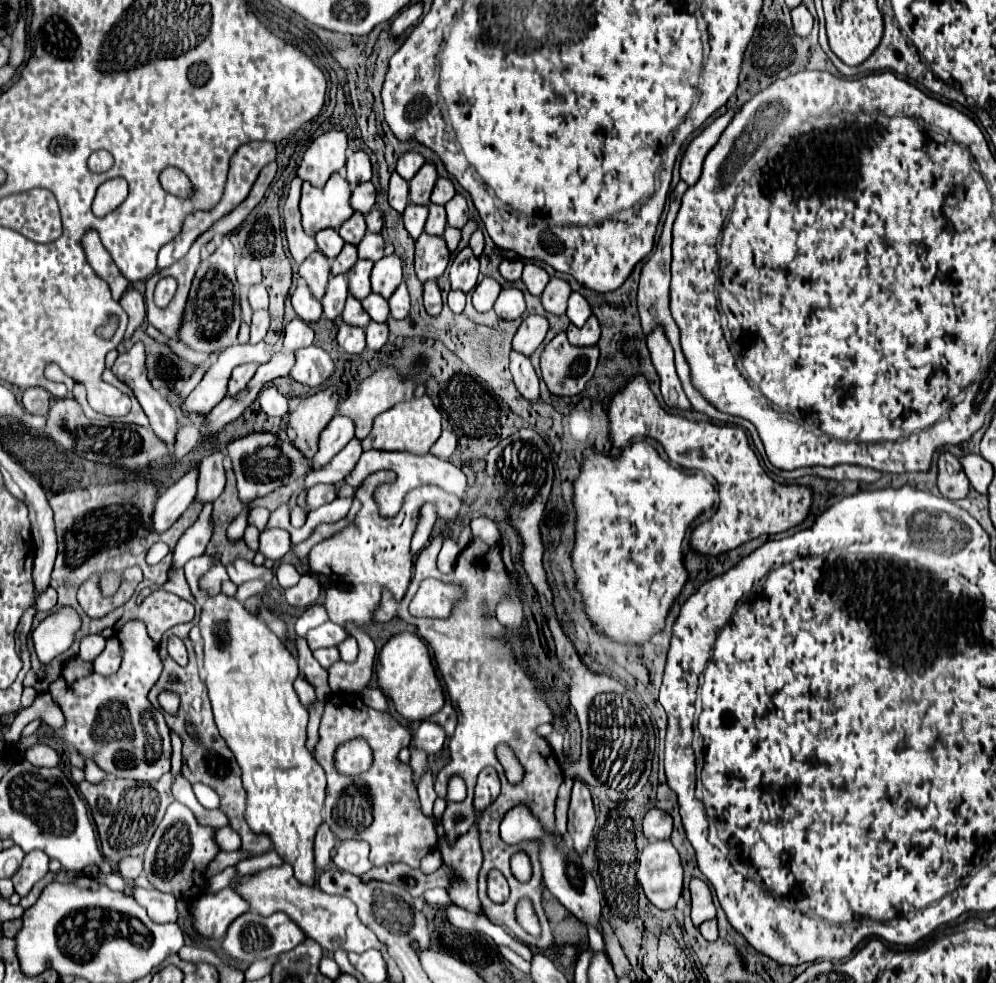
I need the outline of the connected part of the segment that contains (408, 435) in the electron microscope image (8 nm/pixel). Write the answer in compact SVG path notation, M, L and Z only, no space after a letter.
M429 396L413 398L409 402L401 402L391 410L383 412L375 422L371 434L363 440L363 450L403 450L411 454L427 454L429 448L437 442L441 434L441 414L431 402Z

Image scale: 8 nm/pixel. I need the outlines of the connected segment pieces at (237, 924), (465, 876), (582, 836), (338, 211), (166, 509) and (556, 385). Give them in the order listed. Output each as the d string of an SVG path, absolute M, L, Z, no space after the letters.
M245 912L239 918L235 918L229 928L227 934L221 942L221 948L227 956L245 962L245 964L253 964L255 960L273 960L283 952L293 950L301 940L305 938L305 934L301 932L301 928L297 928L297 924L293 924L293 920L289 920L289 916L277 912L271 916L259 916L255 912Z
M471 828L467 834L457 838L453 848L441 840L439 850L443 854L443 864L453 870L451 884L447 886L451 902L467 912L481 914L481 902L477 898L477 874L483 862L483 854L477 828Z
M575 780L571 804L569 804L569 836L573 840L573 846L579 854L583 854L593 840L593 828L595 828L595 810L591 792L585 782Z
M333 174L325 188L313 188L309 182L303 182L301 192L301 224L309 236L315 236L325 228L339 228L351 214L353 208L349 204L351 188L349 182Z
M189 470L171 488L163 490L155 502L151 516L151 530L165 532L193 502L197 490L197 470Z
M565 332L557 334L541 354L541 374L547 388L557 396L583 392L597 366L597 346L571 346Z

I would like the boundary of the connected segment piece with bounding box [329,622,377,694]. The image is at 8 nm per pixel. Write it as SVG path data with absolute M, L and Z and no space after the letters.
M347 622L347 634L351 634L359 642L359 656L355 662L335 662L329 668L329 686L333 692L351 692L359 694L373 676L373 662L376 661L376 647L371 636L363 626Z

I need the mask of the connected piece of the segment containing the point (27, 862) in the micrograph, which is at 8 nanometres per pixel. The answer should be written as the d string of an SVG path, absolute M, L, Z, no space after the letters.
M35 850L35 852L29 852L21 864L21 868L17 870L17 874L11 878L13 884L15 884L15 892L19 896L25 896L35 882L39 882L41 878L47 876L49 872L49 856L41 850Z

